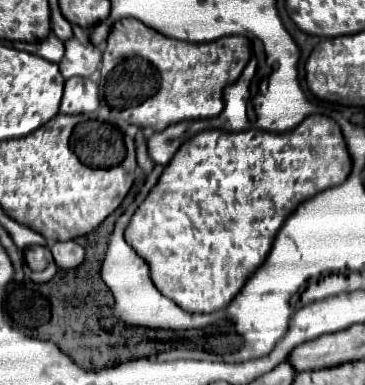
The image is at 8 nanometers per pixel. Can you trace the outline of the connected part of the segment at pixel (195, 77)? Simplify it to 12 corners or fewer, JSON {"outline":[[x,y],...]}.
{"outline":[[135,18],[111,26],[109,124],[161,132],[221,114],[251,44],[193,44]]}

